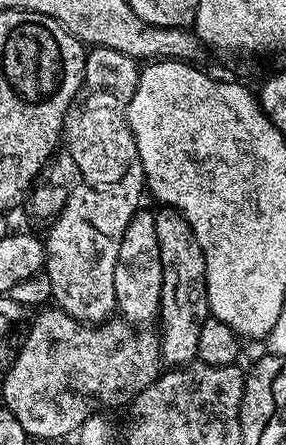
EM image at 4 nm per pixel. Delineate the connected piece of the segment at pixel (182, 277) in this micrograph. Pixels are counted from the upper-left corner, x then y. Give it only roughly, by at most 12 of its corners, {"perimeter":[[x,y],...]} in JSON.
{"perimeter":[[157,209],[162,363],[195,363],[210,316],[192,226]]}

